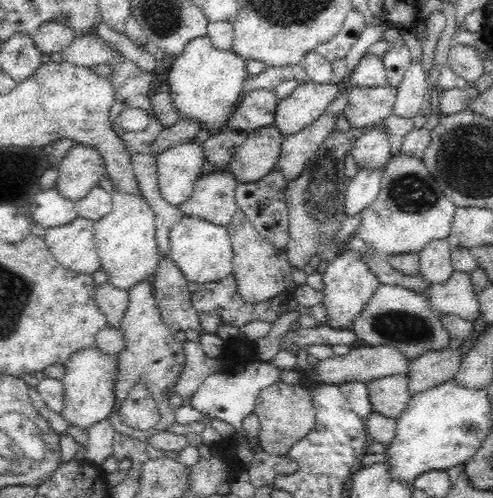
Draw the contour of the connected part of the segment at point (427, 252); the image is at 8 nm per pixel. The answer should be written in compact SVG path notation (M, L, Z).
M447 238L431 240L419 252L420 273L432 284L443 283L453 274L452 246Z

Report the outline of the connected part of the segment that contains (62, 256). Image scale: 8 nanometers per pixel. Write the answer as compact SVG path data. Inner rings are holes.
M78 215L68 224L45 229L44 240L64 267L81 273L93 273L101 268L92 236L94 223Z

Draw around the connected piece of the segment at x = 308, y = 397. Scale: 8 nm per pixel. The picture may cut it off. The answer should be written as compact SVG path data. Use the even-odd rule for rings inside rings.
M276 382L264 388L256 400L254 414L259 418L262 430L259 440L262 450L271 455L286 456L287 452L315 428L315 410L312 404L311 386L290 385Z

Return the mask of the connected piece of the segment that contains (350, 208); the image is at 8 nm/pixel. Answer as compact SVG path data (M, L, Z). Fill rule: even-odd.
M358 167L346 192L346 218L364 210L380 192L385 167Z

